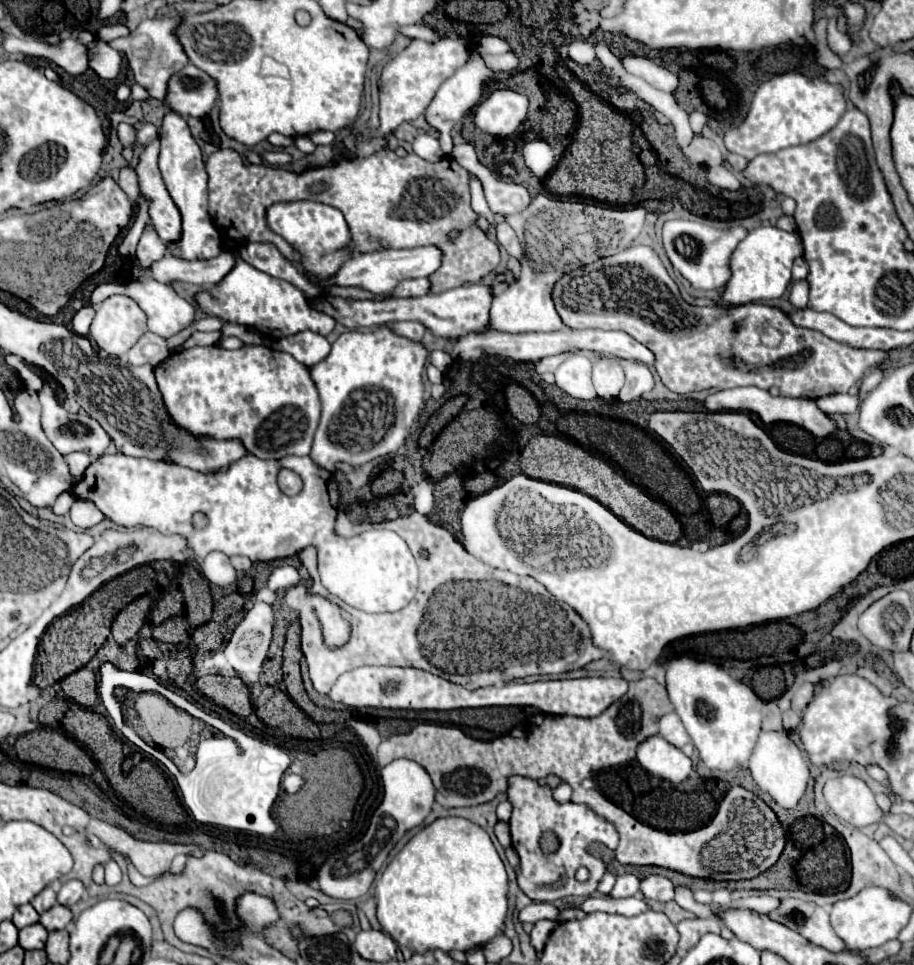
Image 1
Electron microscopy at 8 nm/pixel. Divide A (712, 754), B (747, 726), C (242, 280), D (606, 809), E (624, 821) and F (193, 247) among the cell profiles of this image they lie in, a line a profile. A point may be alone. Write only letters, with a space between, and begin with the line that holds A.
A B
C
D E
F

